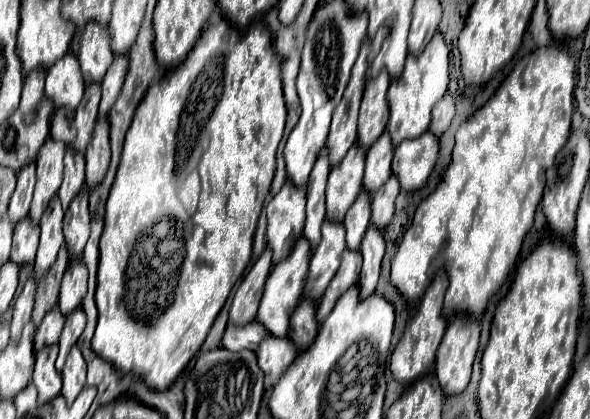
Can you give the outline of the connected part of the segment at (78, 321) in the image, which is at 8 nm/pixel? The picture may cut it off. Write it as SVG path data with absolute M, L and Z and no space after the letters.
M76 309L74 313L70 313L66 317L66 323L64 323L64 331L60 335L60 355L58 355L58 361L56 361L56 369L62 373L62 367L64 367L64 361L70 353L70 349L76 345L78 337L82 335L86 327L86 315L82 309Z

